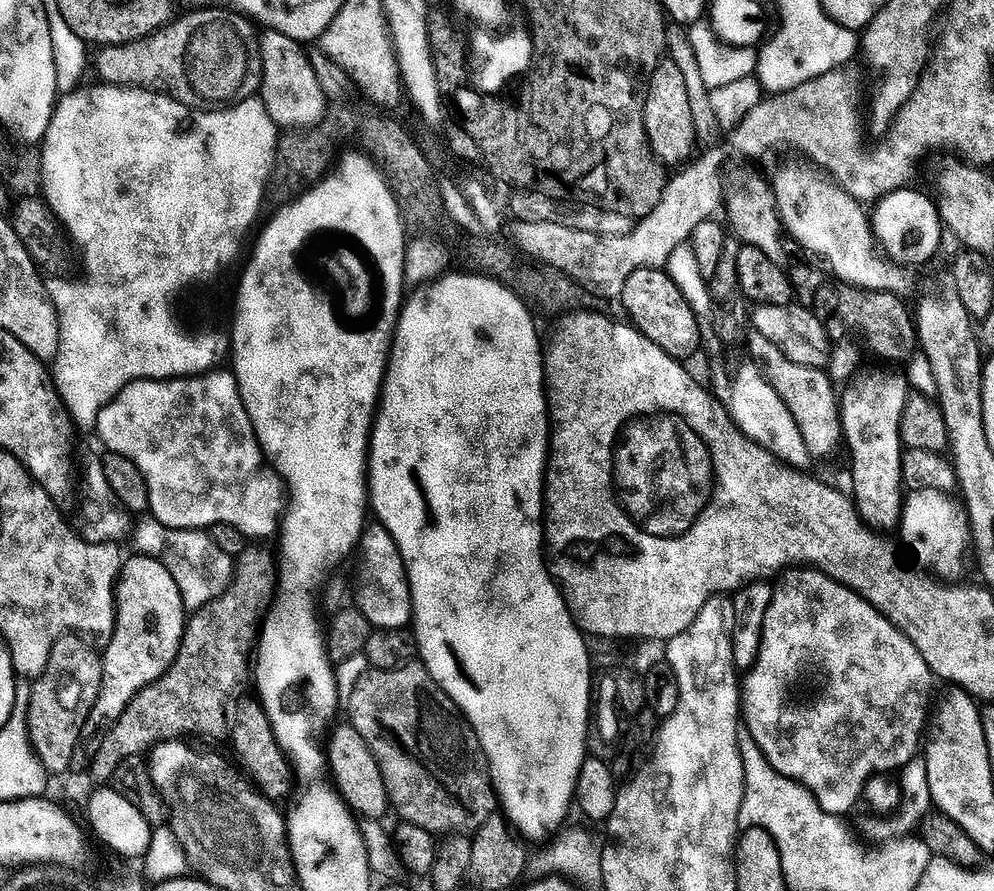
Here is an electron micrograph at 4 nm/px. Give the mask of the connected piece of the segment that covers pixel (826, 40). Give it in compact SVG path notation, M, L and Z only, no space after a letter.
M827 14L818 20L820 28L777 27L774 32L776 37L772 41L769 39L759 49L755 75L765 93L775 94L794 90L795 87L810 82L811 79L837 71L842 65L840 63L843 62L844 56L851 54L852 48L848 45L850 32L847 28L836 23Z

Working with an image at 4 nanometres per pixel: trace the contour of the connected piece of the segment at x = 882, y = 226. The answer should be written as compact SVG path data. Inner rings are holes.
M905 186L874 204L870 219L872 233L883 255L893 264L924 264L932 260L941 251L941 244L946 233L946 225L940 218L937 201L924 192L915 192L911 186Z

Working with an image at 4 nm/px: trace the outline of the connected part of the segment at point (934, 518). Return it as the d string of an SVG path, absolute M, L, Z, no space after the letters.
M936 489L911 491L905 499L900 518L900 536L908 538L908 542L916 548L922 566L954 582L961 577L959 574L964 568L964 554L970 548L971 524L969 515L961 505L958 506L949 498L947 493Z

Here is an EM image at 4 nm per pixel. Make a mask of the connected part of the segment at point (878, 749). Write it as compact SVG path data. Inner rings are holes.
M840 583L838 598L840 598L840 592L844 592L846 589L850 594L850 612L839 612L832 607L818 604L818 596L814 596L814 605L804 610L801 618L795 618L794 615L787 612L774 614L775 611L772 610L763 613L764 637L760 640L760 676L756 677L754 682L745 681L742 686L742 720L747 731L749 728L753 738L756 739L753 740L755 747L763 752L779 775L788 776L796 783L803 784L809 792L815 795L816 800L827 812L841 818L847 817L861 803L868 782L876 776L875 772L892 772L895 768L903 769L905 766L911 765L908 763L916 755L916 759L921 755L922 741L925 739L926 729L930 723L930 709L934 704L934 699L932 700L933 670L923 660L923 656L915 648L914 642L854 589Z

